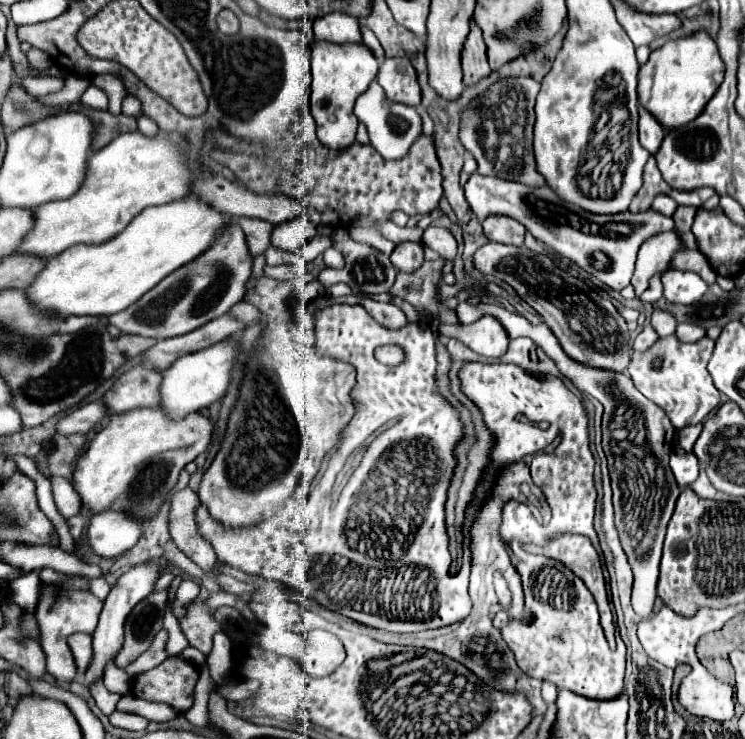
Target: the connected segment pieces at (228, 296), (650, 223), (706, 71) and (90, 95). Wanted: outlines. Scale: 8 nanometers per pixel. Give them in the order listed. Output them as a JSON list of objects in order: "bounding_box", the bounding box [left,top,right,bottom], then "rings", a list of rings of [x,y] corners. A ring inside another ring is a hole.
[{"bounding_box":[108,220,252,340],"rings":[[[230,220],[230,226],[222,230],[206,254],[200,254],[194,262],[188,262],[188,266],[180,266],[174,274],[168,274],[158,286],[154,286],[154,290],[148,290],[138,302],[134,302],[134,306],[112,314],[108,322],[124,334],[140,334],[156,340],[188,334],[226,314],[230,306],[240,302],[244,296],[244,284],[250,276],[252,256],[250,250],[246,250],[246,236],[236,220]]]},{"bounding_box":[464,172,674,290],"rings":[[[474,172],[466,180],[464,194],[478,220],[484,220],[490,214],[508,214],[516,218],[526,226],[526,230],[536,240],[548,244],[560,256],[572,260],[574,264],[578,264],[580,268],[602,280],[612,290],[622,290],[624,286],[630,284],[640,244],[658,232],[674,228],[674,220],[670,216],[658,214],[654,210],[638,214],[632,212],[594,214],[566,202],[564,198],[558,198],[558,194],[554,194],[554,190],[550,188],[532,188],[496,176],[482,176],[478,172]],[[592,258],[598,258],[604,268],[598,270],[592,264]]]},{"bounding_box":[638,32,724,130],"rings":[[[706,32],[694,34],[684,40],[670,40],[662,48],[654,50],[650,54],[648,62],[644,66],[640,66],[638,102],[640,102],[640,106],[646,106],[646,110],[650,110],[650,114],[654,114],[654,118],[658,118],[658,122],[662,122],[662,128],[676,130],[678,126],[684,126],[686,122],[692,122],[694,118],[698,118],[698,114],[702,114],[704,106],[708,104],[708,100],[714,96],[718,86],[722,84],[722,78],[724,78],[724,62],[718,54],[716,42]]]},{"bounding_box":[82,84,108,110],"rings":[[[90,84],[88,90],[82,94],[82,104],[88,106],[88,108],[94,108],[94,110],[106,110],[108,98],[106,98],[106,94],[100,88]]]}]

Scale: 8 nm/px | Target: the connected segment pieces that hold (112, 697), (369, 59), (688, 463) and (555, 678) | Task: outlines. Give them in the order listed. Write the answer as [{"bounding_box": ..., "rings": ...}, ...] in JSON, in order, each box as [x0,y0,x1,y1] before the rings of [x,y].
[{"bounding_box":[90,682,120,716],"rings":[[[98,682],[96,686],[90,686],[90,694],[92,694],[92,698],[96,700],[96,706],[98,706],[106,716],[110,716],[110,714],[116,710],[116,702],[120,700],[120,696],[108,692],[102,682]]]},{"bounding_box":[310,44,378,150],"rings":[[[366,44],[314,46],[311,58],[310,111],[318,124],[318,140],[324,146],[342,150],[354,142],[358,118],[354,116],[356,98],[376,78],[378,62]]]},{"bounding_box":[670,446,700,488],"rings":[[[678,446],[670,454],[670,468],[672,468],[680,488],[686,488],[688,484],[692,484],[700,474],[700,462],[698,462],[696,454],[686,452],[686,450],[678,448]]]},{"bounding_box":[496,540,624,698],"rings":[[[516,540],[508,542],[510,556],[522,576],[526,608],[532,620],[530,624],[522,624],[510,620],[508,614],[496,614],[496,622],[502,622],[502,636],[512,648],[518,666],[532,678],[548,680],[558,688],[568,688],[584,698],[618,698],[618,694],[624,692],[624,656],[618,656],[608,648],[600,628],[596,602],[584,582],[558,560],[528,554],[522,546],[512,546],[512,542]]]}]

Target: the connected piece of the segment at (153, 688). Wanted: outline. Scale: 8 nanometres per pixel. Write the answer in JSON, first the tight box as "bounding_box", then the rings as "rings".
{"bounding_box":[132,656,199,712],"rings":[[[174,656],[164,660],[160,666],[138,674],[132,682],[132,694],[150,702],[164,702],[180,712],[188,710],[188,692],[194,695],[194,686],[199,677],[192,663]]]}

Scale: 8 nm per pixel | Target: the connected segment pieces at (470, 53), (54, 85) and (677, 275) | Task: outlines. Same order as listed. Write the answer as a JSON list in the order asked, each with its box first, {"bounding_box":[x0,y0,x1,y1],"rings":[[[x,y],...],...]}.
[{"bounding_box":[462,18,490,84],"rings":[[[470,18],[470,34],[466,36],[466,46],[462,48],[462,70],[464,70],[464,84],[474,84],[482,76],[490,74],[482,30],[474,22],[474,18]]]},{"bounding_box":[18,78,62,96],"rings":[[[20,78],[18,84],[30,94],[30,96],[42,96],[42,94],[50,94],[62,88],[62,78]]]},{"bounding_box":[662,270,708,304],"rings":[[[670,270],[662,276],[662,284],[664,298],[678,304],[694,304],[708,290],[708,284],[692,270]]]}]

